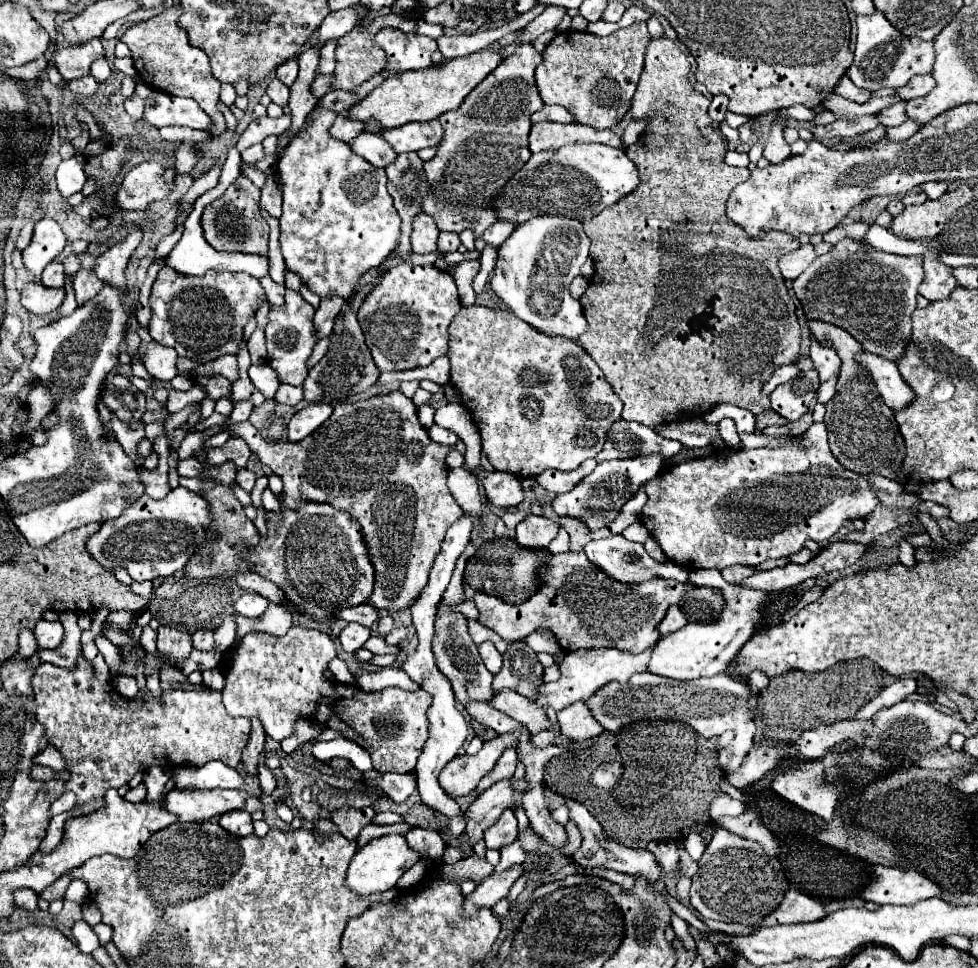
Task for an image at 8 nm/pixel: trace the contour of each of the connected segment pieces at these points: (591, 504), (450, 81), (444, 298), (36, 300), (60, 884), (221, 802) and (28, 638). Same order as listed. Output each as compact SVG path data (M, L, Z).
M650 453L644 457L634 457L634 459L624 459L624 461L602 461L570 493L556 495L552 507L558 515L572 515L572 517L582 519L592 531L606 527L620 513L620 507L628 499L634 497L634 493L640 489L640 485L644 485L646 481L650 481L652 477L656 477L660 473L662 463L664 463L664 459L656 457L656 453Z
M496 47L496 49L482 49L466 57L450 59L436 67L400 73L392 79L386 79L366 99L354 105L348 117L362 123L368 123L370 119L374 119L378 125L382 125L382 129L394 129L412 121L420 121L420 123L432 121L442 113L456 109L456 105L464 101L470 89L476 87L488 73L492 73L492 69L496 69L498 63L500 63L500 55Z
M402 263L392 267L380 281L380 285L364 299L358 321L366 335L366 345L372 351L374 363L380 371L406 371L422 365L430 365L434 359L448 353L448 325L460 311L456 283L450 273L440 271L432 265L410 265Z
M30 281L22 291L22 305L34 315L50 315L62 305L64 297L64 289L50 289Z
M68 875L60 877L60 881L56 881L54 885L50 885L50 887L48 887L40 897L42 897L42 899L46 899L46 901L64 899L64 893L66 893L66 889L68 889L68 885L70 885L70 881L72 881L72 877L68 877Z
M172 787L168 795L164 795L164 807L178 815L182 823L186 821L208 821L216 815L228 813L232 809L244 809L254 813L264 809L262 801L240 789L212 789L202 791L194 787Z
M22 629L20 631L20 639L18 639L18 651L8 659L8 661L16 661L16 657L30 657L32 653L36 653L36 639L34 633L30 629Z

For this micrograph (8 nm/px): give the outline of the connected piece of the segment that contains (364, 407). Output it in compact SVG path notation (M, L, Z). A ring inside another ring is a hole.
M392 391L366 401L342 403L334 407L332 417L328 417L316 433L308 435L300 443L290 443L286 439L264 441L260 431L256 431L248 421L234 423L228 429L232 435L244 437L248 447L256 451L260 463L270 467L274 475L282 479L284 509L298 509L304 501L316 501L350 513L364 533L364 543L368 545L372 567L376 569L376 585L370 601L378 609L402 611L418 599L420 591L428 583L428 573L440 553L444 535L448 527L462 517L462 509L446 485L448 465L444 459L450 447L444 447L428 437L428 431L418 421L418 411L412 399L408 399L402 391Z

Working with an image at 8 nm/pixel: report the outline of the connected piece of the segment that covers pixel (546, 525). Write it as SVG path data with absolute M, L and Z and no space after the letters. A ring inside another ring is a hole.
M528 515L524 521L516 525L516 541L524 549L544 551L548 549L550 541L558 535L558 529L560 525L556 521L538 515Z

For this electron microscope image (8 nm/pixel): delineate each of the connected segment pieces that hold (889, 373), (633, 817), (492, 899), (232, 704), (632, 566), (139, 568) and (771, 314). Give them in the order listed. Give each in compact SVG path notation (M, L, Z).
M860 351L856 355L860 365L872 375L884 403L892 411L900 411L908 407L914 401L914 391L908 387L908 383L902 379L898 367L892 361L886 361L884 357L876 357L872 353Z
M638 721L630 723L628 727L612 733L604 731L596 743L594 743L594 757L592 757L592 769L606 763L606 761L616 761L622 765L622 777L620 781L608 789L608 791L598 791L588 781L590 767L586 763L584 769L576 771L576 777L570 777L570 765L568 765L568 755L558 755L552 757L546 763L546 775L544 783L550 791L560 793L562 797L568 797L572 801L584 803L586 809L604 825L604 831L610 839L616 843L622 843L626 847L646 847L650 841L684 841L690 831L694 833L704 833L710 825L710 803L712 799L720 793L720 781L724 779L724 771L718 767L718 741L716 739L704 739L700 737L692 727L678 723L678 721Z
M512 865L500 875L484 879L470 895L464 897L464 915L474 917L480 907L494 907L500 899L506 897L512 883L522 875L524 865Z
M294 625L284 637L276 637L270 633L248 633L234 651L234 663L226 675L226 687L222 691L222 703L232 717L256 717L264 733L274 741L282 741L290 737L296 729L298 719L308 719L318 723L320 727L340 731L342 737L354 741L364 747L374 761L374 769L380 773L410 773L416 767L416 761L422 753L424 741L428 739L428 719L426 711L430 707L432 697L426 691L418 689L414 693L404 691L400 687L388 687L376 693L364 693L356 685L342 685L324 677L328 669L328 661L336 657L334 641L318 631Z
M612 535L612 537L606 537L606 539L598 539L598 541L590 541L586 547L584 547L584 553L586 557L598 567L602 569L604 573L608 573L608 577L612 577L614 581L620 581L620 583L644 583L648 579L656 579L656 577L664 577L664 579L676 579L680 583L688 581L688 571L680 565L662 565L658 561L654 561L640 543L632 543L632 541L626 541L622 535Z
M184 487L172 489L164 499L138 497L118 519L104 521L102 529L88 539L88 551L106 571L124 567L134 581L152 581L182 571L196 547L206 541L206 527L212 517L208 503Z
M666 37L650 41L650 45L646 49L646 65L644 65L638 89L636 89L634 99L632 99L632 113L634 113L634 119L642 119L650 111L654 111L656 117L648 123L646 133L638 139L638 143L634 143L626 149L626 155L636 163L636 167L640 171L642 183L638 185L638 189L634 193L622 197L616 205L606 207L602 213L592 217L590 221L584 221L584 231L592 241L590 257L594 259L594 277L592 277L586 293L580 299L582 309L584 309L584 317L588 319L588 331L578 339L578 343L596 361L596 365L602 369L606 381L612 385L614 393L624 403L622 419L638 421L638 423L650 425L650 427L656 427L656 425L662 425L662 423L672 423L672 421L696 419L704 413L708 413L714 405L718 405L722 401L732 403L732 405L742 407L742 409L748 409L754 415L768 411L770 399L760 395L762 383L770 379L770 375L776 367L794 363L796 357L798 357L798 351L800 351L800 325L798 325L796 313L794 313L796 305L794 305L794 299L790 297L790 293L784 285L784 279L780 275L780 269L778 269L780 253L784 253L784 249L796 249L798 241L788 237L786 233L780 233L780 231L764 233L764 237L750 239L750 237L744 235L744 231L738 225L734 225L726 217L728 195L732 193L732 189L738 183L742 183L750 177L750 169L730 167L722 161L722 157L726 155L728 149L726 149L726 143L722 141L720 133L716 133L712 129L712 119L706 113L710 99L706 99L702 93L698 93L688 83L688 73L690 73L690 61L688 61L686 53L682 53L676 47L674 41L670 41Z

